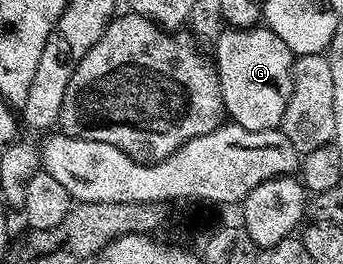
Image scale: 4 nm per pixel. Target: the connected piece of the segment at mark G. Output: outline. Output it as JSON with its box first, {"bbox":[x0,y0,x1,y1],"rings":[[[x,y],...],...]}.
{"bbox":[214,25,294,131],"rings":[[[267,25],[233,27],[215,36],[214,66],[227,118],[242,129],[274,131],[279,128],[286,111],[288,94],[292,92],[294,53]]]}

